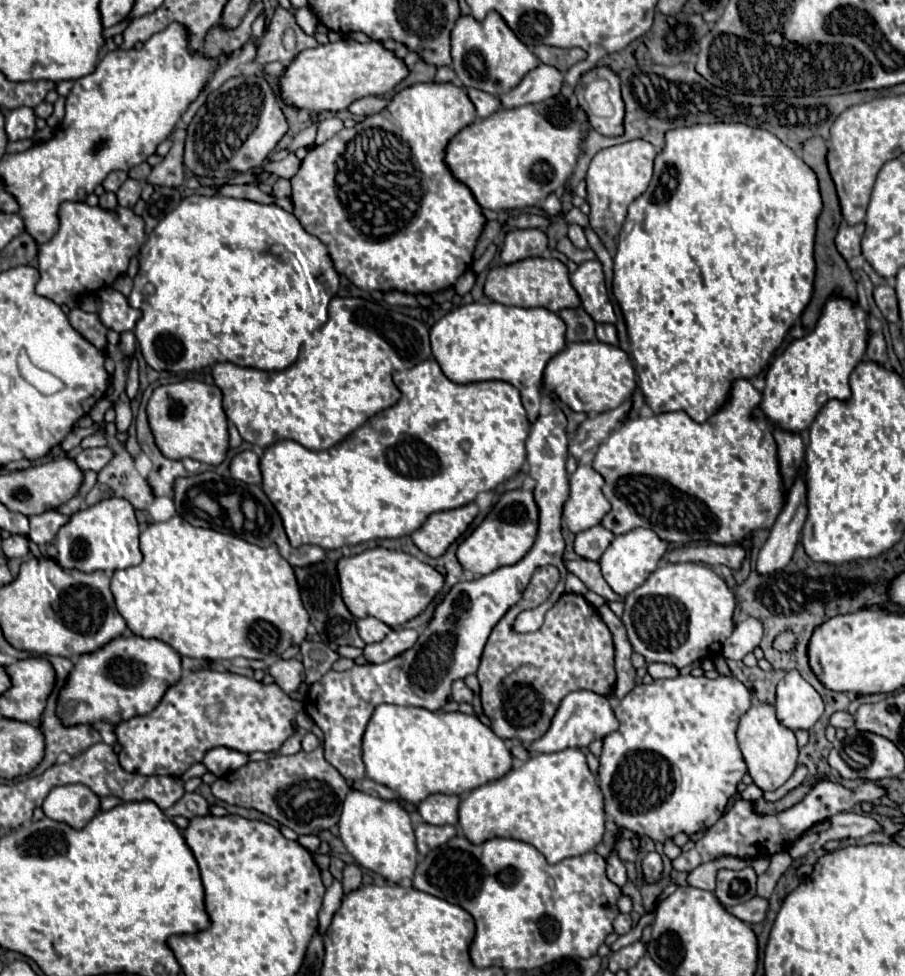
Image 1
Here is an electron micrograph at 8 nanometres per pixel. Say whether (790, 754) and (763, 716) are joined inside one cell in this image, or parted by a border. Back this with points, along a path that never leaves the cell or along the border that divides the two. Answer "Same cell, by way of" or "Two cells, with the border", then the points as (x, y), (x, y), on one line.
Same cell, by way of (779, 737)

